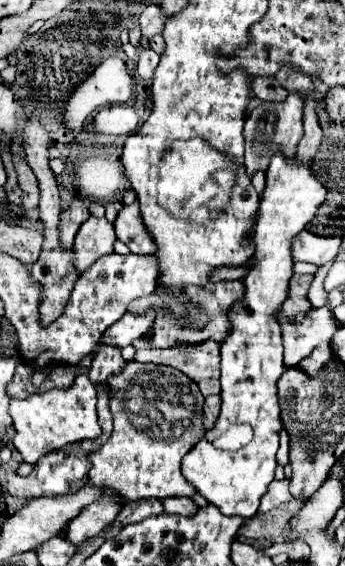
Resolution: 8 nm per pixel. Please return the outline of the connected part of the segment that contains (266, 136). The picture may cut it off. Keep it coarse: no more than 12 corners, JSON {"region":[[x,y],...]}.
{"region":[[304,101],[260,103],[244,125],[246,175],[292,159]]}

